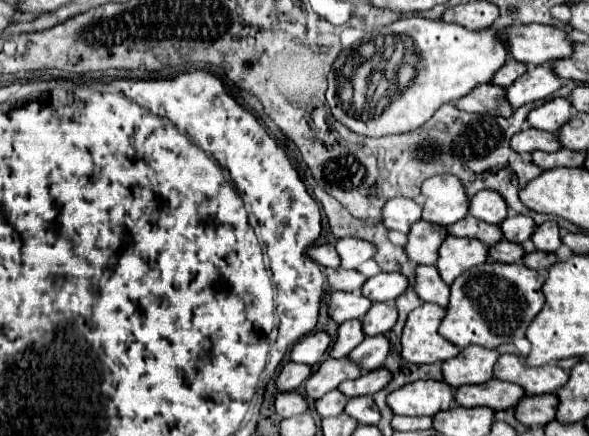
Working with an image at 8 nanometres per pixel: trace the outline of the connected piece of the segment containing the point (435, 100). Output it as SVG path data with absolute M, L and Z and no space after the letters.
M409 17L365 33L359 43L343 49L331 67L327 103L333 117L367 137L421 127L441 105L455 103L477 85L491 83L509 53L499 31L495 27L471 31L457 23Z

